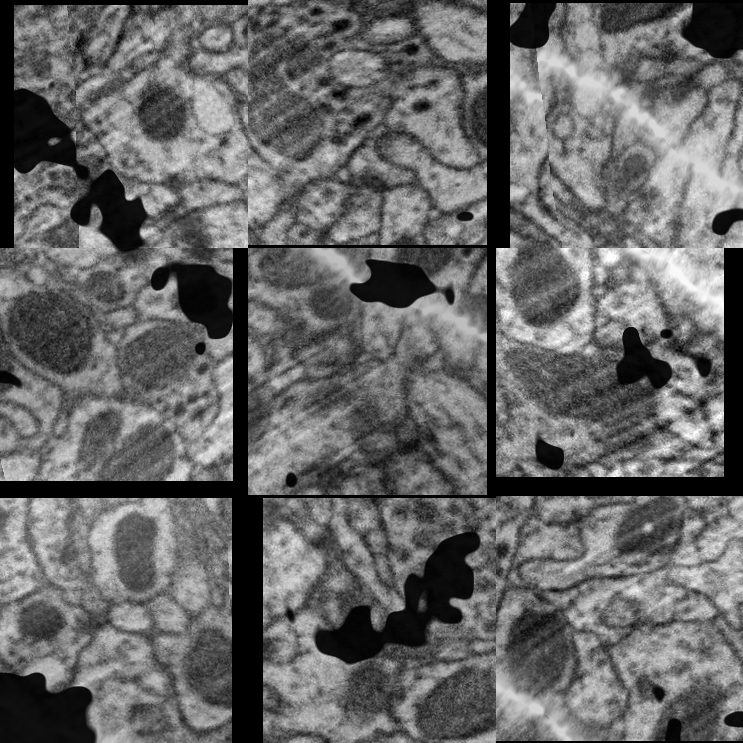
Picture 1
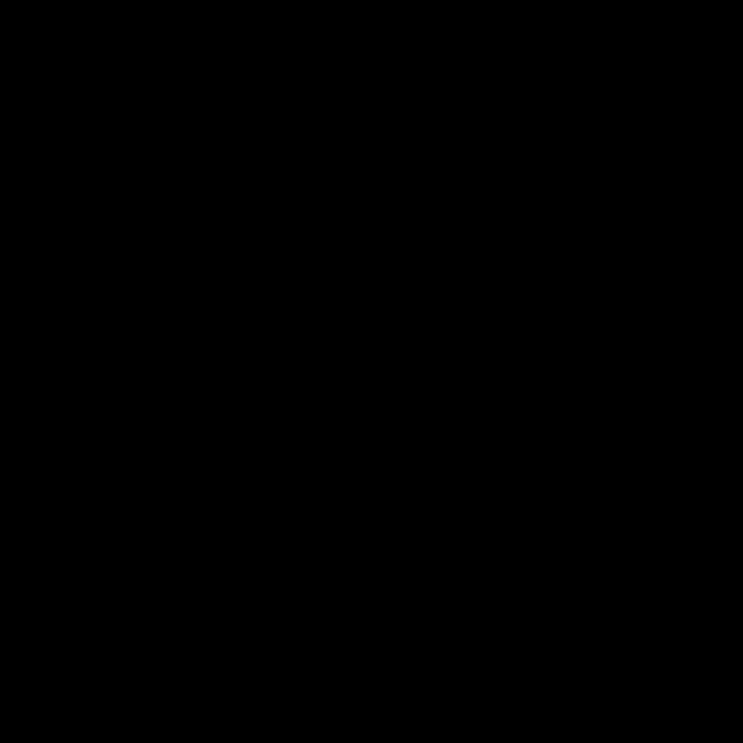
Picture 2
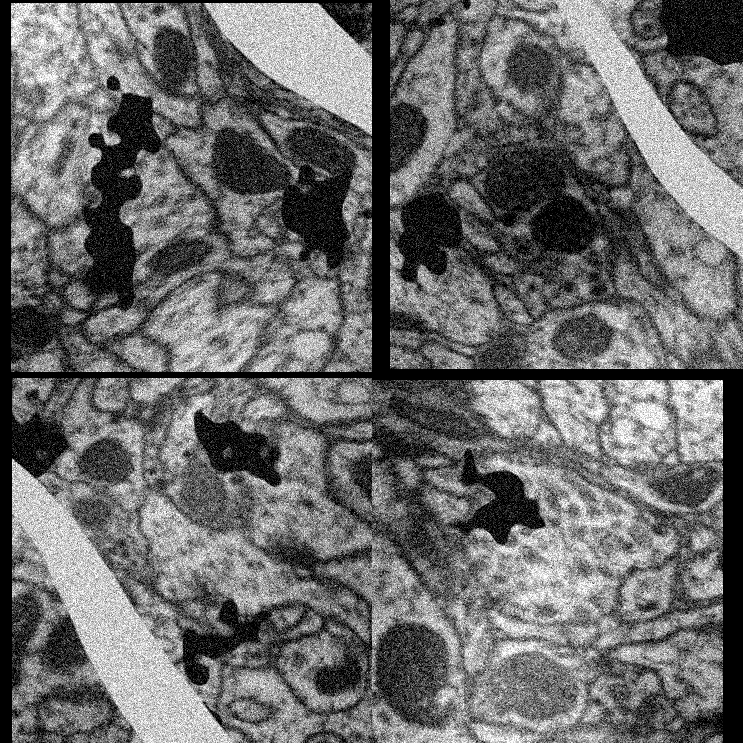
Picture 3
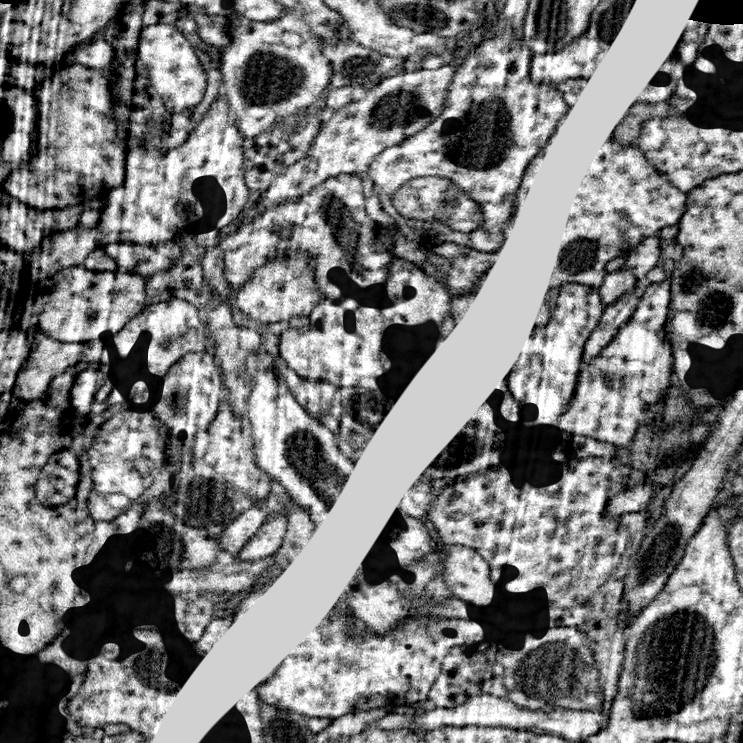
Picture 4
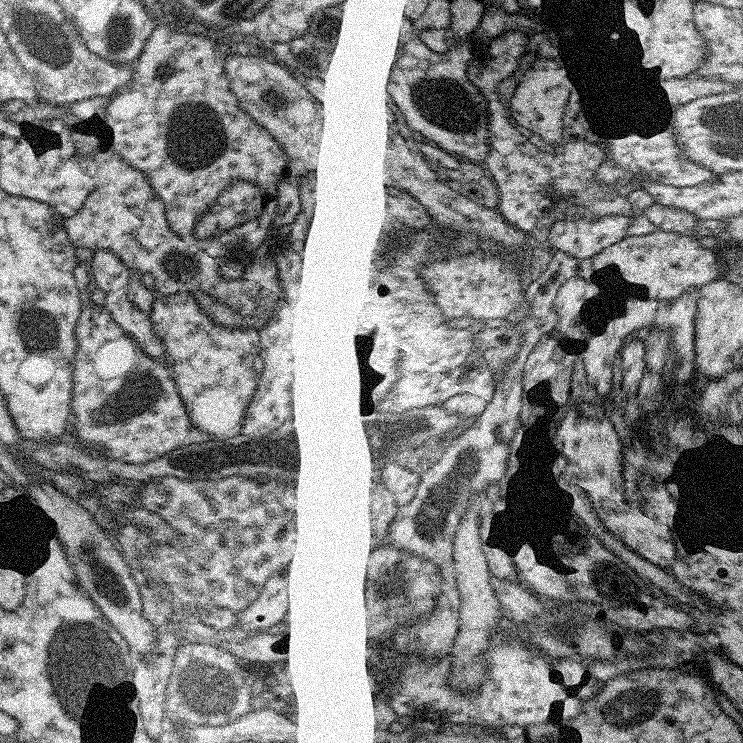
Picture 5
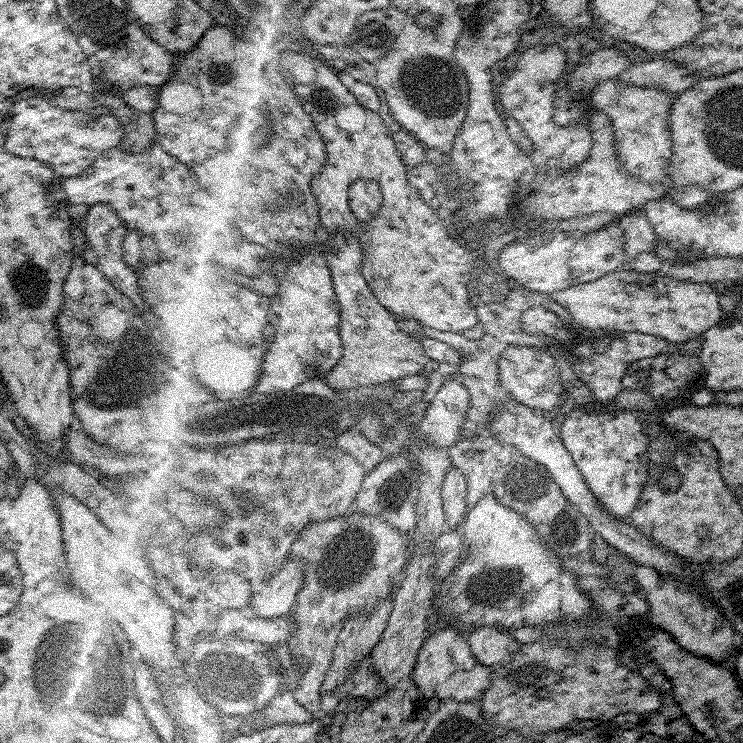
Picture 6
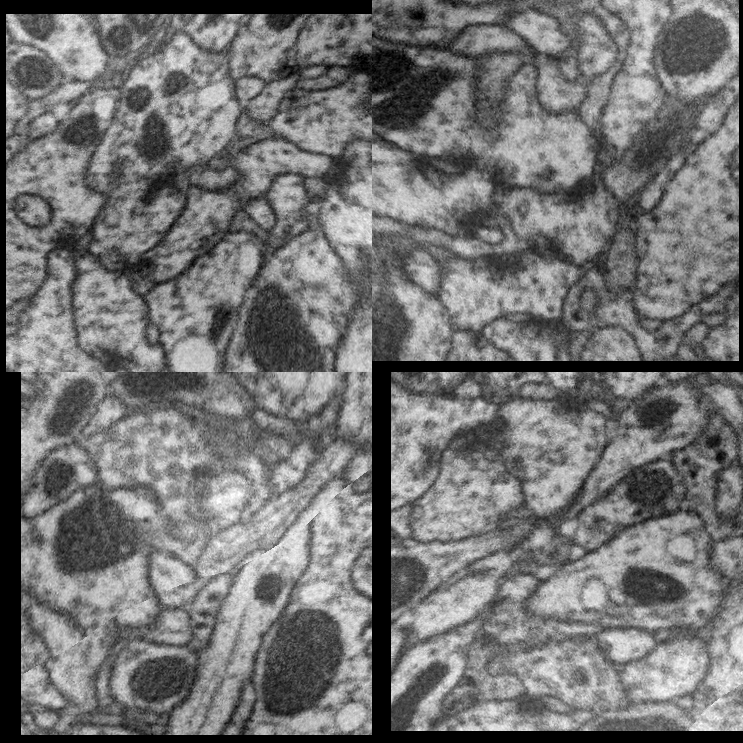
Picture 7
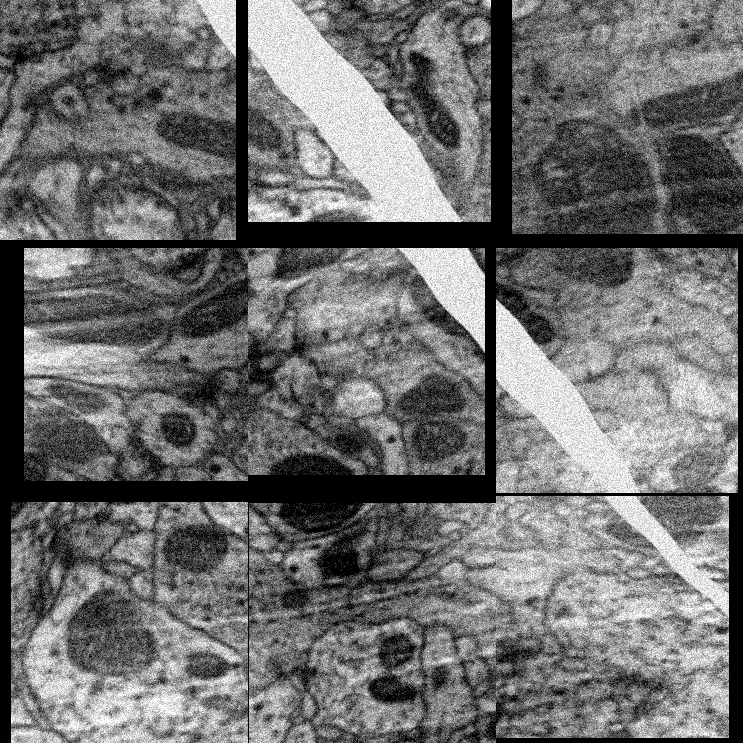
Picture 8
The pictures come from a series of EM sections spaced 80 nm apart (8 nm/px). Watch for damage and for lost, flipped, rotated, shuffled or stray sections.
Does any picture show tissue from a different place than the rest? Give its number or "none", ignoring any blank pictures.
8

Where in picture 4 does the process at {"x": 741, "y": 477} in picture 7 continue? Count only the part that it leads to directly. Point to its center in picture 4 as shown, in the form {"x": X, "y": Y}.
{"x": 267, "y": 538}

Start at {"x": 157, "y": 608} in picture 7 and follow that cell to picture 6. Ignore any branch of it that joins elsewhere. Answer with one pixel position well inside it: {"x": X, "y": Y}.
{"x": 279, "y": 595}

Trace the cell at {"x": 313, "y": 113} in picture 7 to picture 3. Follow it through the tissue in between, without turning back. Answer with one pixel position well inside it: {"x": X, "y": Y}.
{"x": 72, "y": 163}

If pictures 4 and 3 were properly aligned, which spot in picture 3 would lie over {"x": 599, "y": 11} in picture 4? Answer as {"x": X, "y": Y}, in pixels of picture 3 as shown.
{"x": 131, "y": 39}

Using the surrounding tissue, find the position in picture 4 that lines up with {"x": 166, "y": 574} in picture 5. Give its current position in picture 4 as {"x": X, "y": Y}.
{"x": 592, "y": 557}

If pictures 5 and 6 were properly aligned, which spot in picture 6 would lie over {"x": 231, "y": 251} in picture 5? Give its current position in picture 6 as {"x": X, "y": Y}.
{"x": 279, "y": 243}

